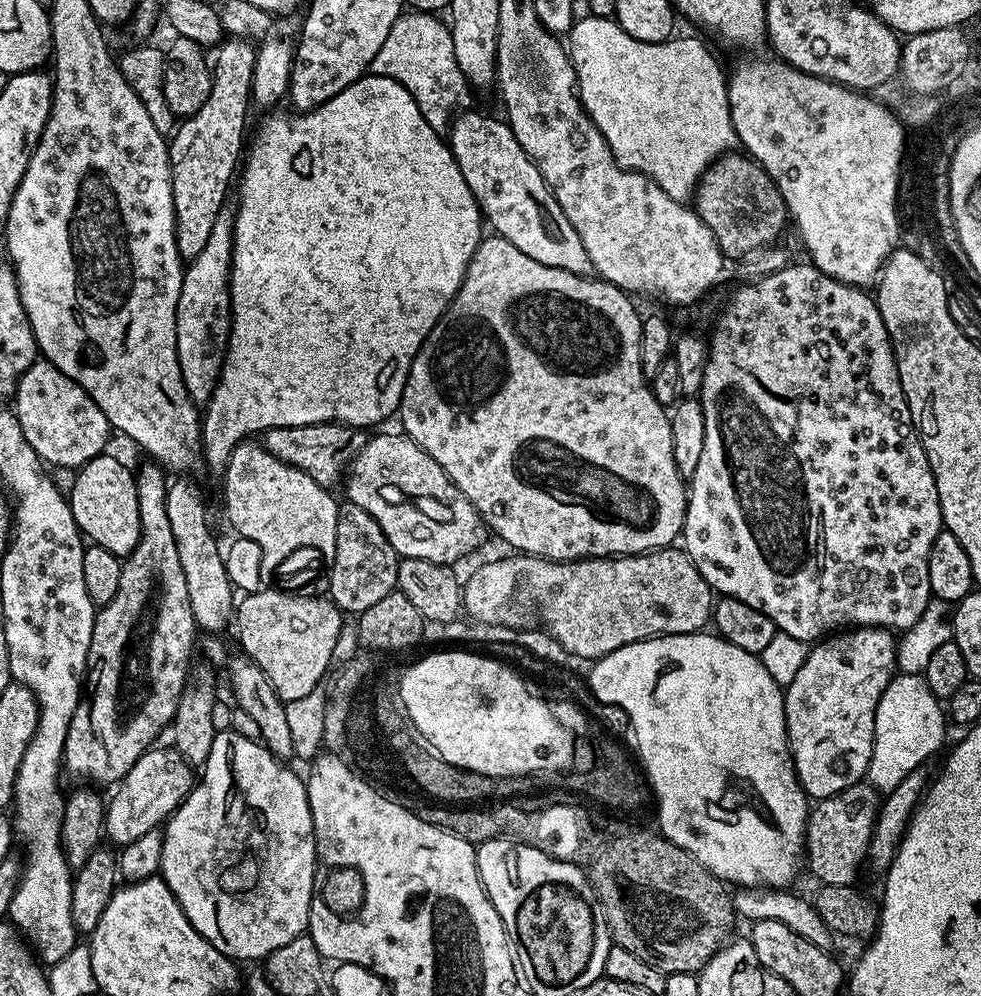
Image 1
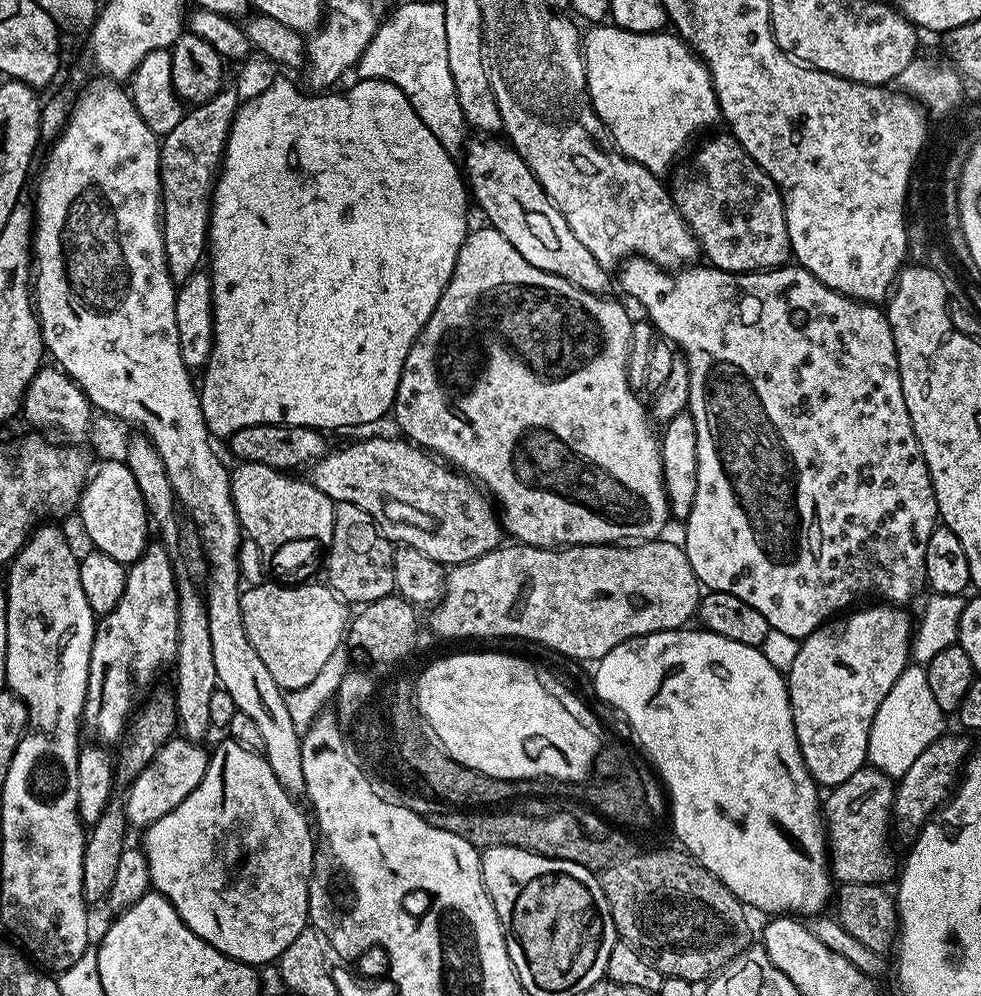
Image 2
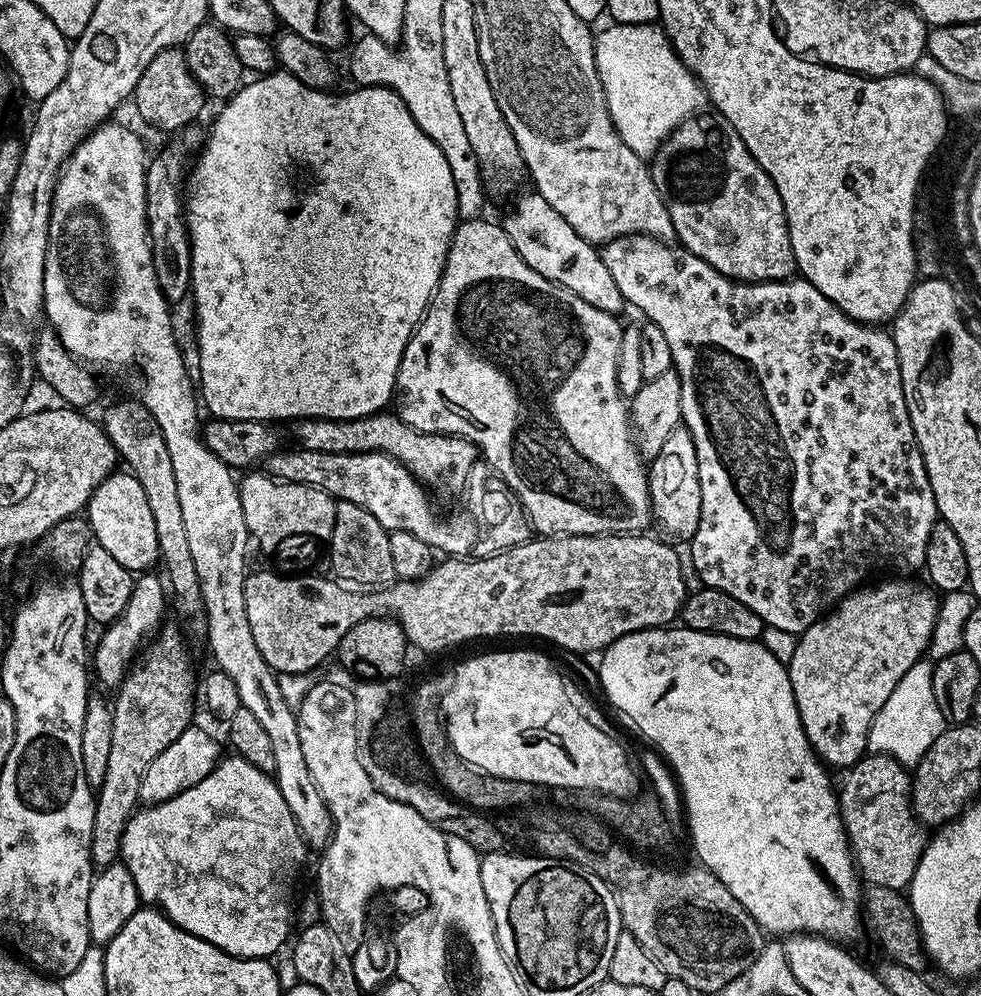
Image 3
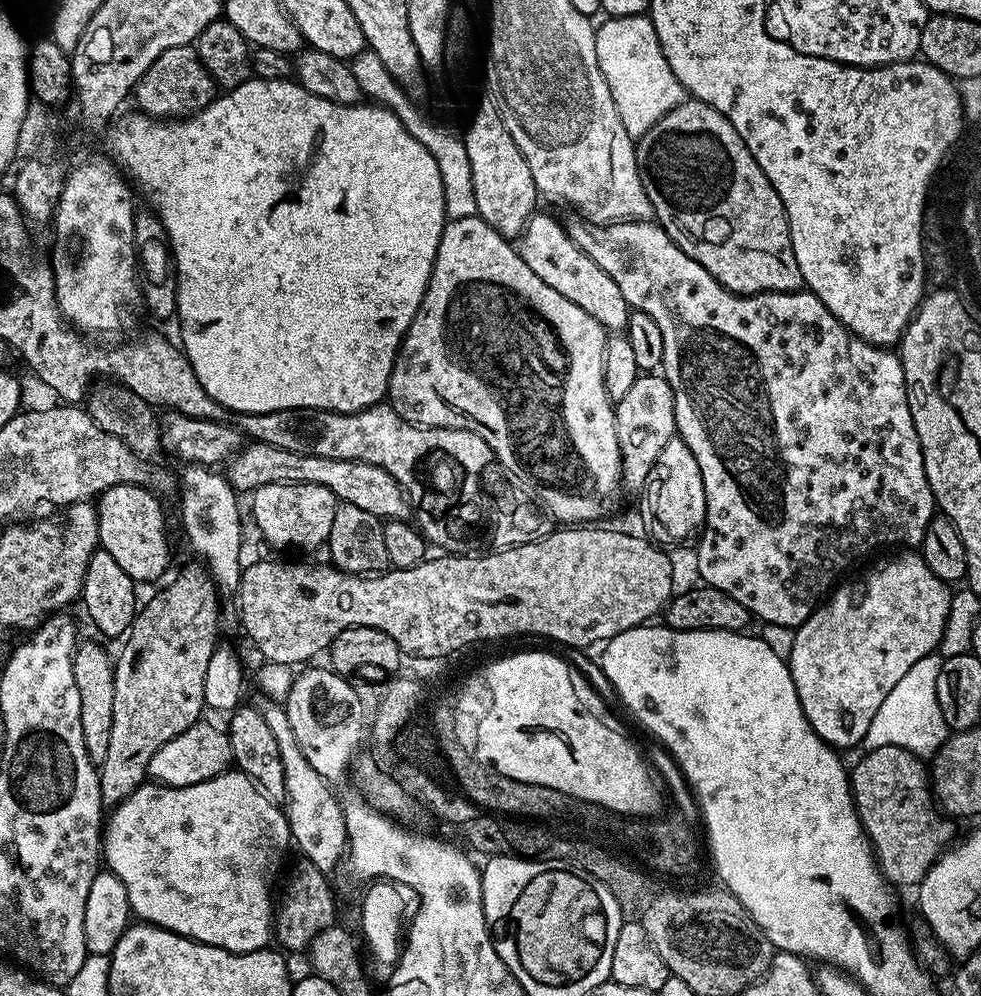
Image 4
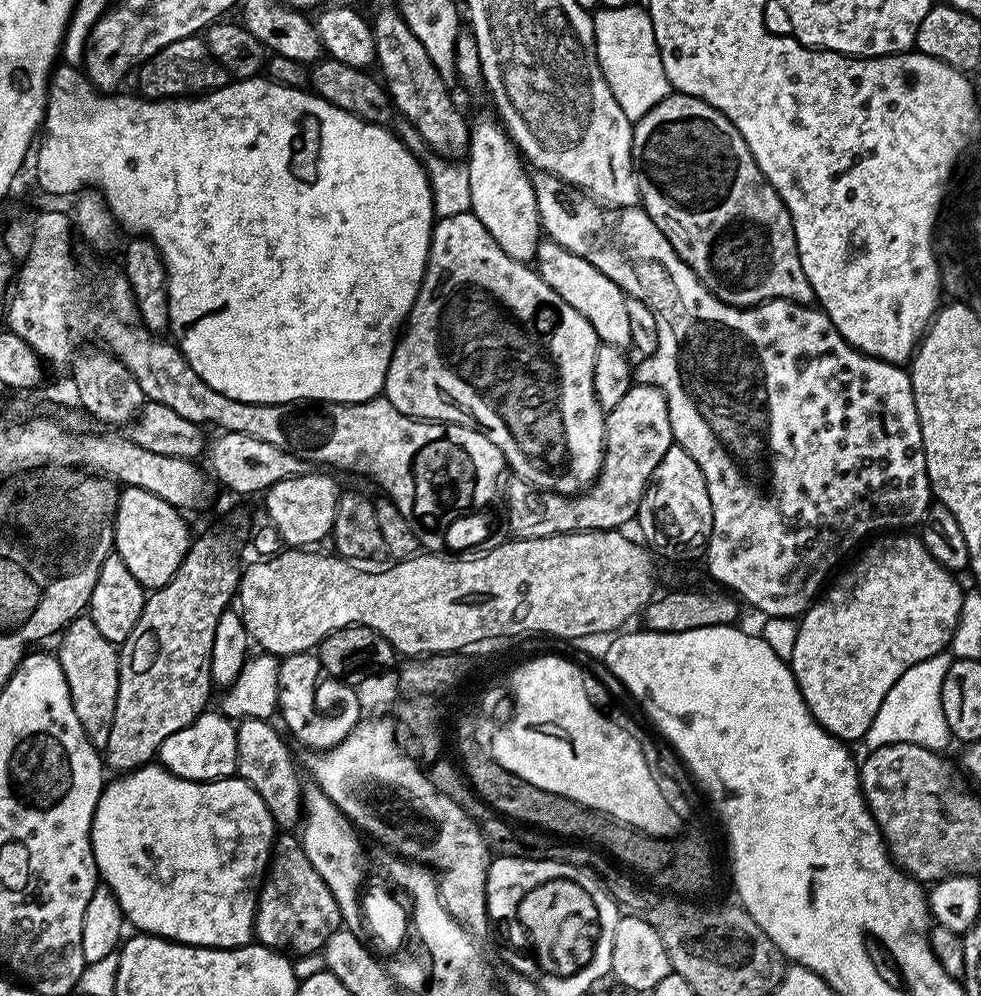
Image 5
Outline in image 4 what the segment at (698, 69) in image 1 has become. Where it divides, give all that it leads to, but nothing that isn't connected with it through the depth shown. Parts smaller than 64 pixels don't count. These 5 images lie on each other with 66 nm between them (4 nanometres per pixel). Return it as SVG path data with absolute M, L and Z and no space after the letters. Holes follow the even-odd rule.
M647 15L613 16L605 21L596 28L598 66L606 78L606 86L610 86L622 126L626 126L633 138L639 138L654 126L654 122L674 110L674 106L684 103L686 93L678 78L674 78L666 54L662 54L658 34Z

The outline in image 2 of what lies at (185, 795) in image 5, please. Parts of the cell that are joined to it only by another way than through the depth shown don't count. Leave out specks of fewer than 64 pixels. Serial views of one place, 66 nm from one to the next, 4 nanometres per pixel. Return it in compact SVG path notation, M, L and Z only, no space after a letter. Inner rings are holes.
M224 738L216 749L214 747L211 749L208 769L202 782L198 782L198 786L194 790L190 790L190 794L186 794L186 798L182 802L178 802L178 806L174 806L174 810L170 810L168 814L162 814L162 818L158 818L143 829L142 851L148 863L151 887L172 903L177 917L186 928L191 930L193 936L202 938L207 944L214 946L217 952L226 954L231 960L241 960L243 964L253 966L271 965L273 962L279 961L286 946L290 946L290 942L294 942L294 938L298 938L298 934L302 934L302 930L309 927L308 887L316 859L316 846L313 825L306 812L306 817L304 817L304 812L296 805L296 800L297 797L293 793L287 792L282 786L282 782L278 782L278 778L274 778L274 770L270 770L270 762L263 754L251 748L243 748L234 739Z

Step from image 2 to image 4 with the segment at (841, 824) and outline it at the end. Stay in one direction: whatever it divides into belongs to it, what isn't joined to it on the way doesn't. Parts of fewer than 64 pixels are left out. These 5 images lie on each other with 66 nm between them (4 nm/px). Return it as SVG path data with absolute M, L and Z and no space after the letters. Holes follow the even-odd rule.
M878 746L863 754L865 756L850 768L852 800L856 803L860 824L868 835L869 843L872 844L872 854L876 858L876 864L889 885L919 885L940 857L940 853L953 843L953 821L942 815L932 795L929 769L921 757L898 746Z

